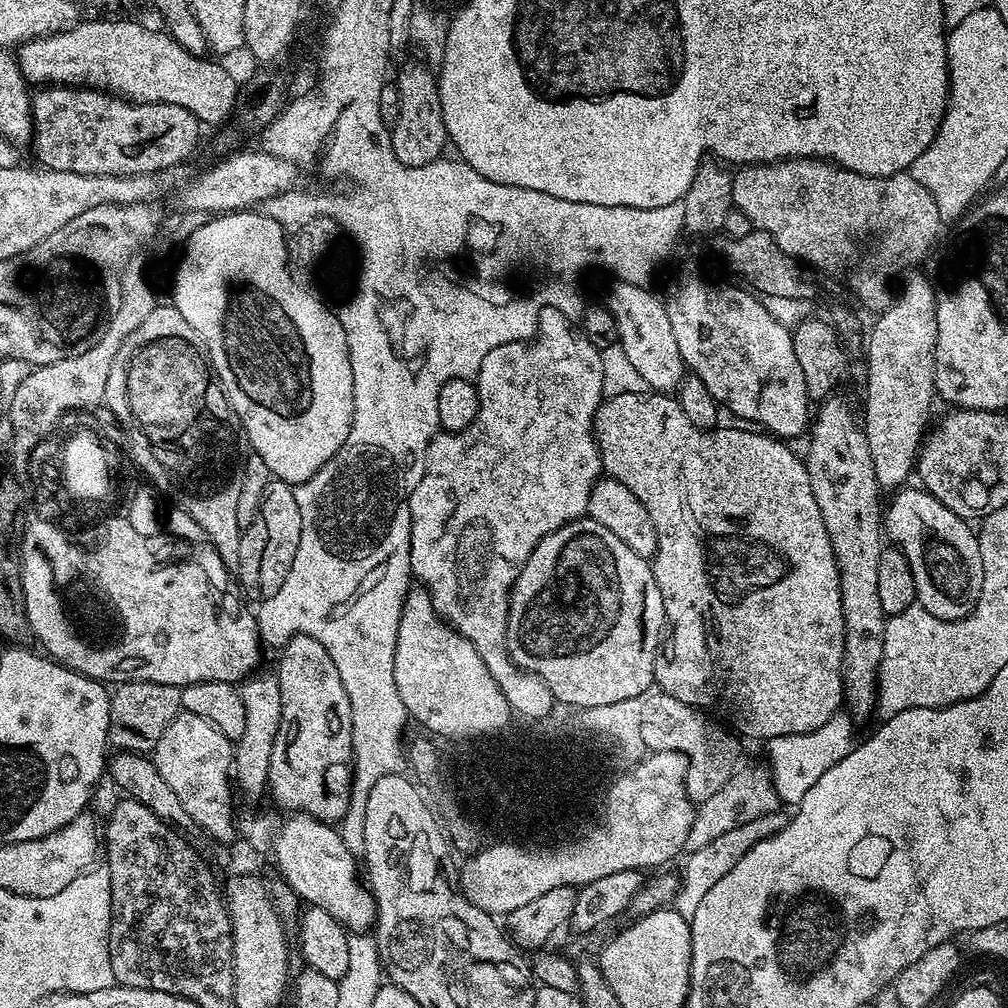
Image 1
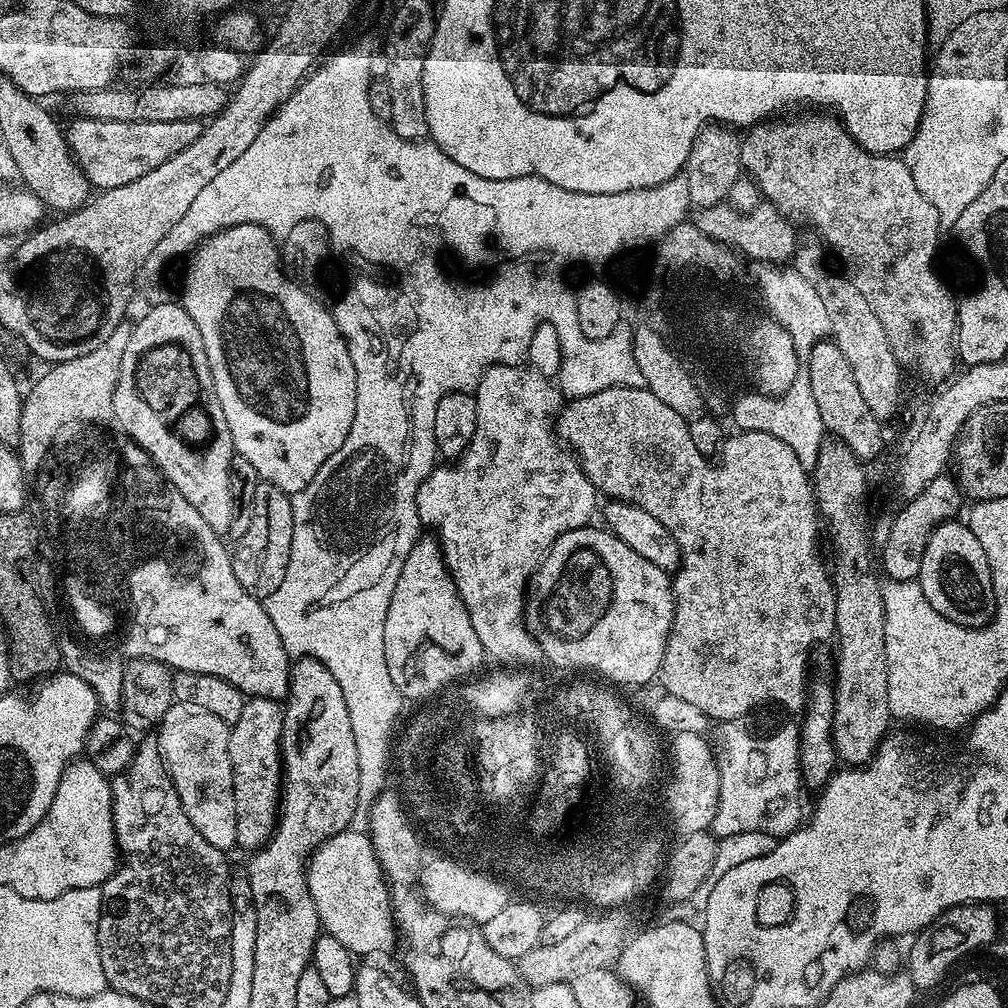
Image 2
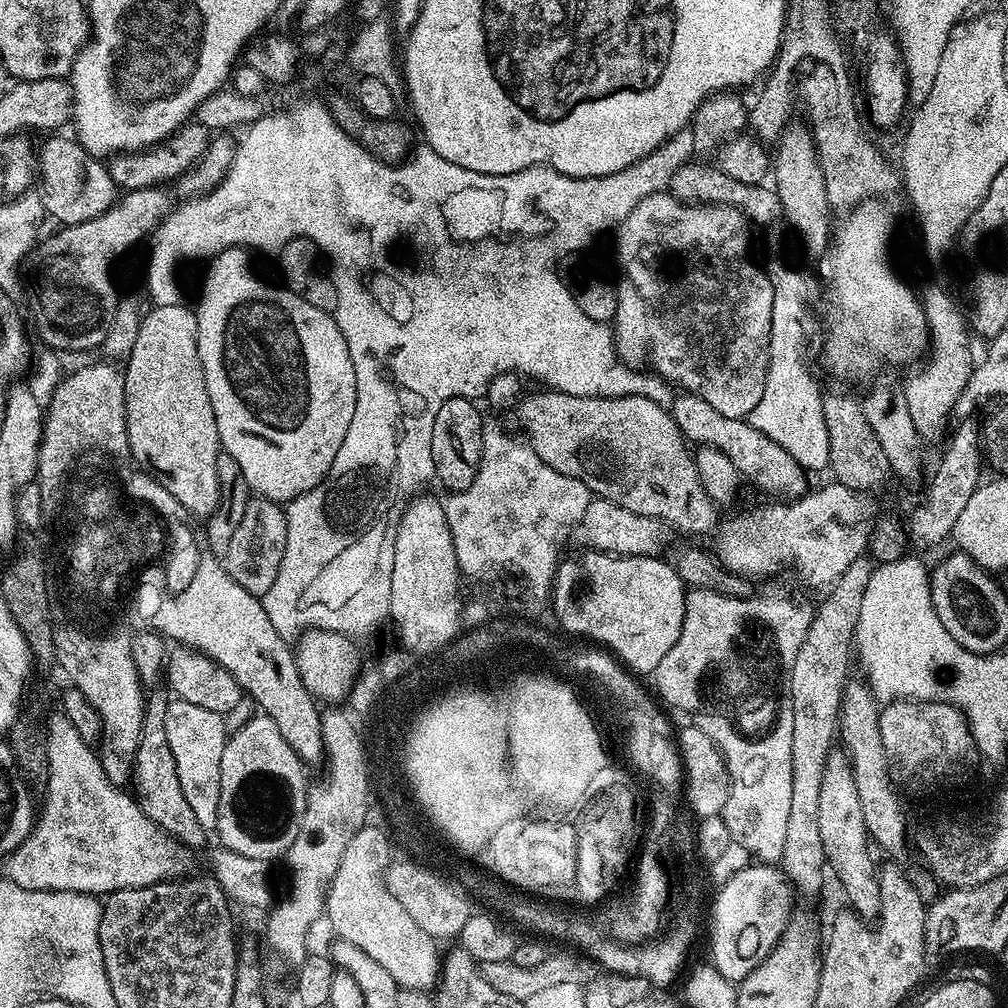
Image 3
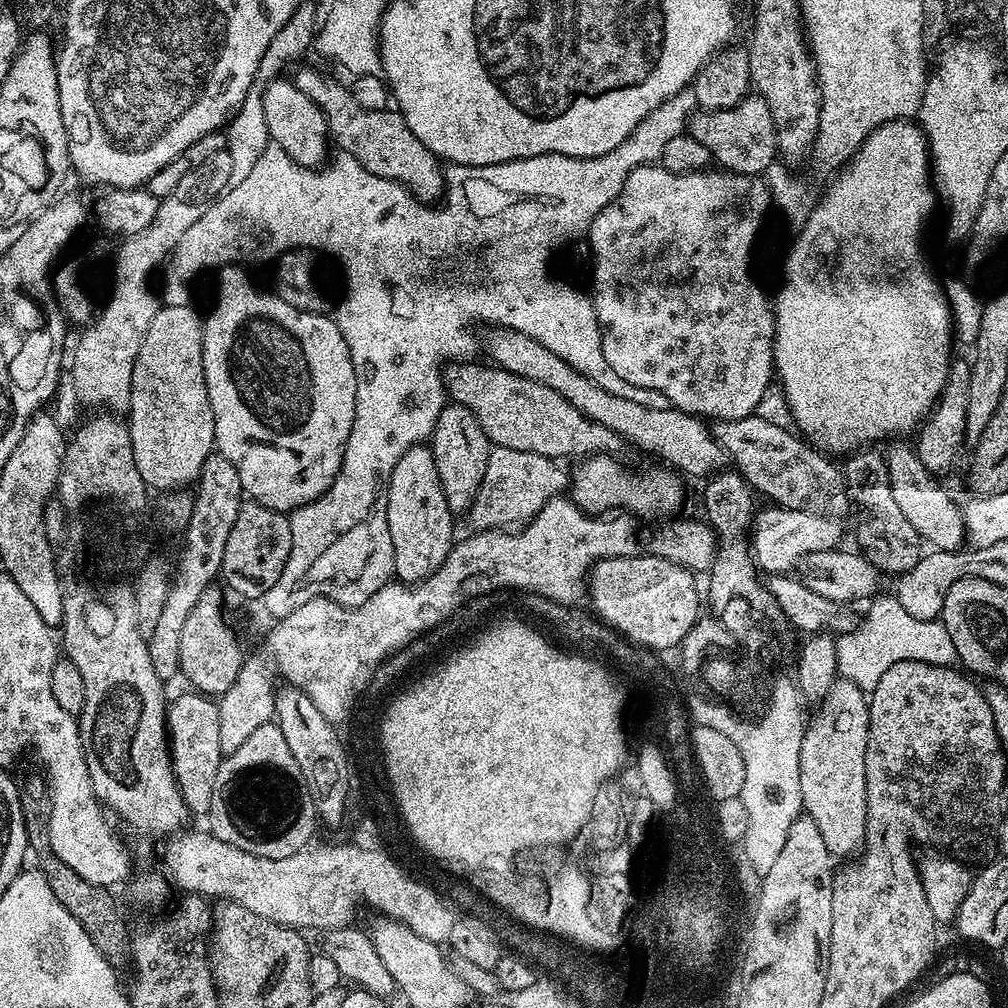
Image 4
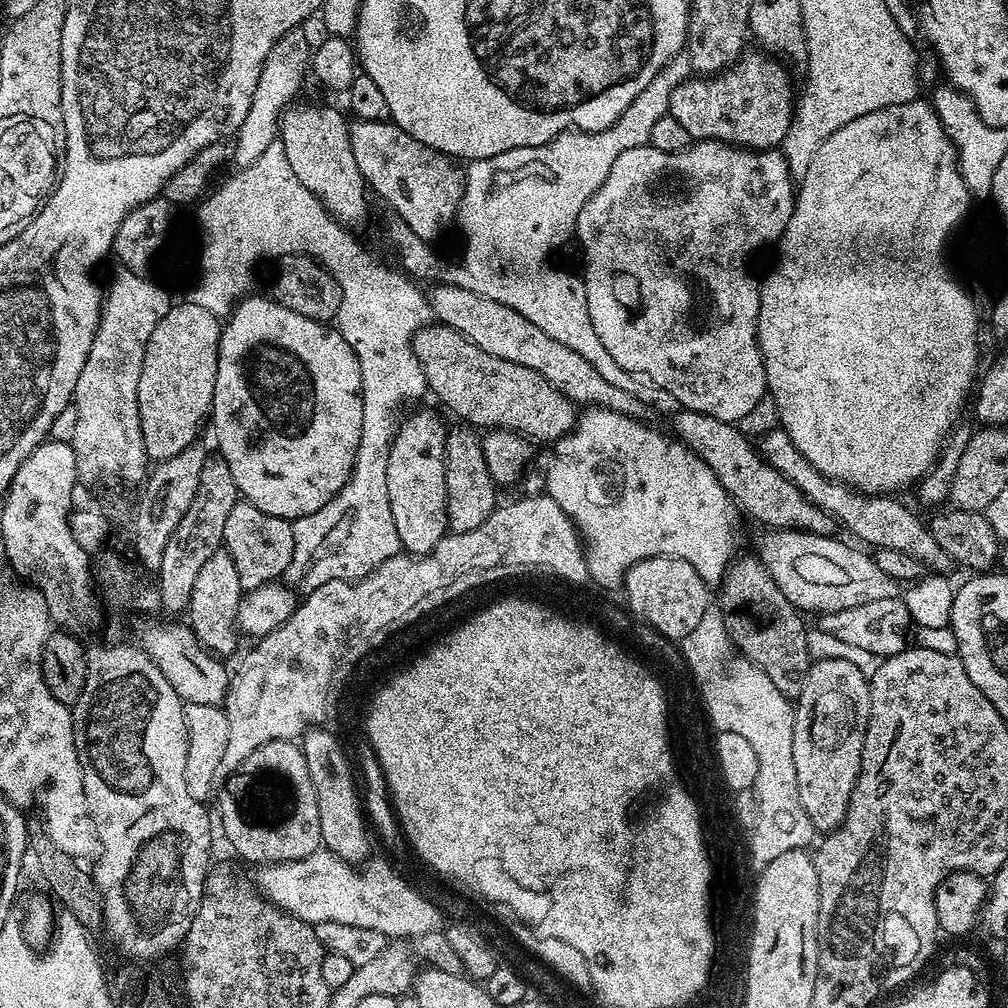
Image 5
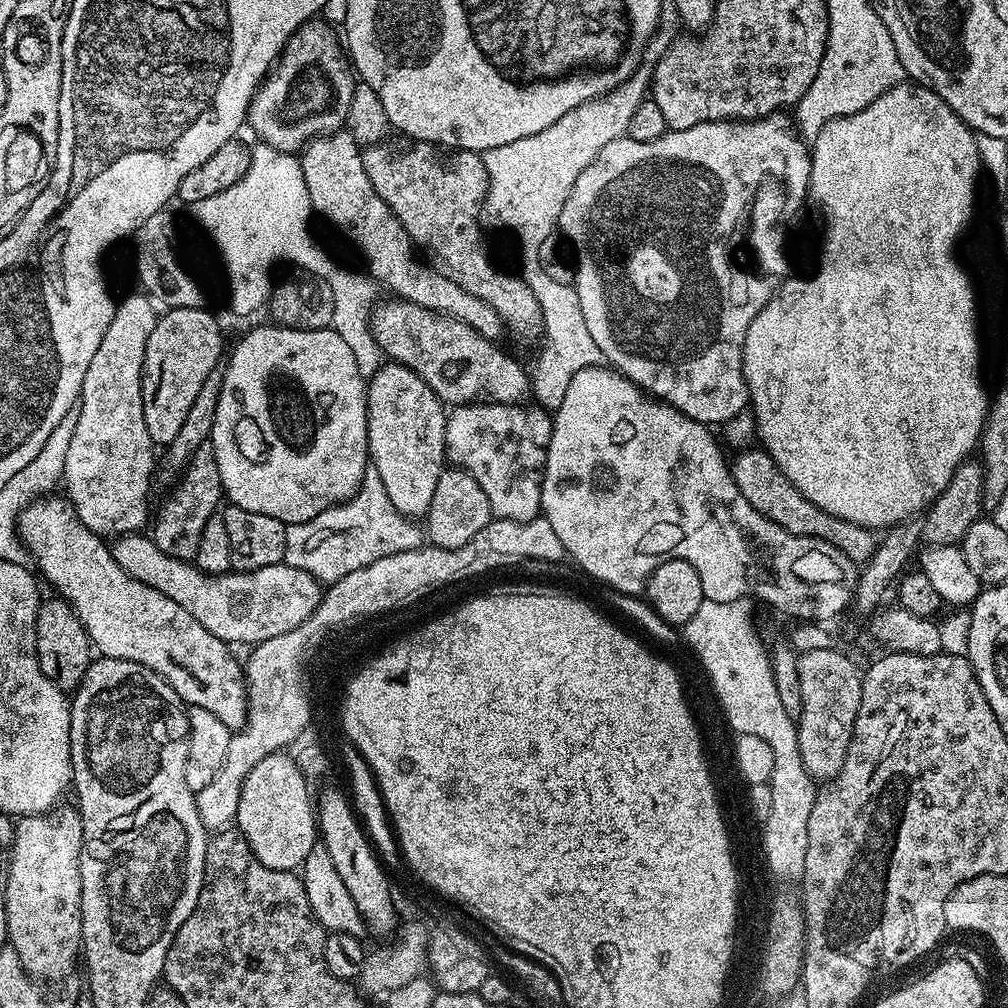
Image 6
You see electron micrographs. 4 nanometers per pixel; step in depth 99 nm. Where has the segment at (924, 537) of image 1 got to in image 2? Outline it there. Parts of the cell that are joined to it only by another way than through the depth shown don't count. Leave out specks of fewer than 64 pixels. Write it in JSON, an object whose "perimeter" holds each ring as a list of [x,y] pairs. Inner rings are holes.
{"perimeter":[[[953,518],[945,524],[939,524],[930,534],[926,542],[926,554],[922,554],[922,570],[918,582],[922,586],[922,594],[926,602],[934,606],[934,610],[938,610],[942,618],[950,618],[950,622],[966,628],[985,628],[996,613],[996,599],[992,589],[992,575],[986,558],[986,550],[982,550],[982,542],[974,538],[967,523],[960,521],[959,524],[958,521],[959,519]]]}

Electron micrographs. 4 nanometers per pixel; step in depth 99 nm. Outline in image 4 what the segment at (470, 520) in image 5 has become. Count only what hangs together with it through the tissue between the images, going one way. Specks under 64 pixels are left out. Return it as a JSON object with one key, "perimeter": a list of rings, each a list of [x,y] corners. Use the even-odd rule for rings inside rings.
{"perimeter":[[[445,403],[438,414],[436,425],[430,437],[430,447],[434,454],[434,466],[438,466],[438,478],[446,494],[446,502],[453,514],[467,513],[484,481],[490,445],[478,418],[461,404]]]}

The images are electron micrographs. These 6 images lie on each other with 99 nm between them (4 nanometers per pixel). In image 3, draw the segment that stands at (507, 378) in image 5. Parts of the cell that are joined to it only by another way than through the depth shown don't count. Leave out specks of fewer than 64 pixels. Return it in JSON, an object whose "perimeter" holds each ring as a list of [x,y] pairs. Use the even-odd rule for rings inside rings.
{"perimeter":[[[555,390],[539,391],[533,396],[525,395],[515,408],[516,420],[521,428],[519,431],[542,462],[558,470],[558,474],[578,478],[592,491],[593,497],[609,500],[634,514],[660,520],[669,529],[677,528],[680,532],[700,536],[703,532],[711,533],[717,527],[717,505],[713,504],[706,490],[702,490],[689,441],[678,430],[669,409],[641,396],[620,396],[617,400],[611,400],[586,398]]]}

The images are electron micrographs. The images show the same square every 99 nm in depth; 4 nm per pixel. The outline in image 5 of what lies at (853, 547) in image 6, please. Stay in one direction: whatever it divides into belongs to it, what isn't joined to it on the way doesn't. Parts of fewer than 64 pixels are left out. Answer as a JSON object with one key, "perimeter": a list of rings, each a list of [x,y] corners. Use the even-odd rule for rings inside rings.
{"perimeter":[[[687,410],[675,413],[671,420],[671,431],[676,439],[706,462],[706,466],[714,472],[714,478],[718,478],[720,485],[731,494],[743,515],[745,512],[753,516],[758,523],[768,524],[764,526],[772,530],[813,532],[819,536],[831,536],[837,531],[836,519],[826,514],[826,510],[814,506],[814,502],[806,499],[794,482],[769,466],[759,451],[748,445],[749,437],[741,433],[735,423]]]}

